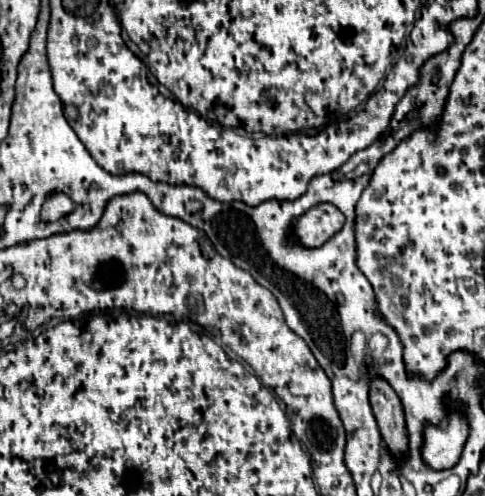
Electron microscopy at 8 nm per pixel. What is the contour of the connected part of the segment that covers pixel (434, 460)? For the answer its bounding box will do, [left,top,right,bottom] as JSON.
[421,412,467,470]

